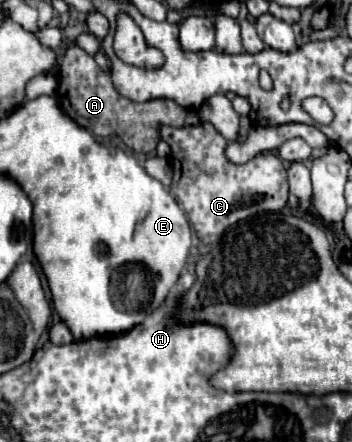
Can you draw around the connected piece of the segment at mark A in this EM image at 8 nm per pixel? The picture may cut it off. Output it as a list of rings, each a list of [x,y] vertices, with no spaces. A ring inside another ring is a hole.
[[[70,46],[60,62],[60,82],[58,82],[58,102],[62,110],[82,128],[90,130],[96,136],[116,134],[124,140],[128,148],[134,152],[148,154],[156,148],[160,140],[160,126],[198,126],[202,124],[200,114],[196,110],[180,108],[174,100],[148,100],[148,102],[132,102],[122,98],[110,78],[110,72],[102,70],[90,54],[86,54],[78,46]],[[136,106],[136,116],[134,116]]]

